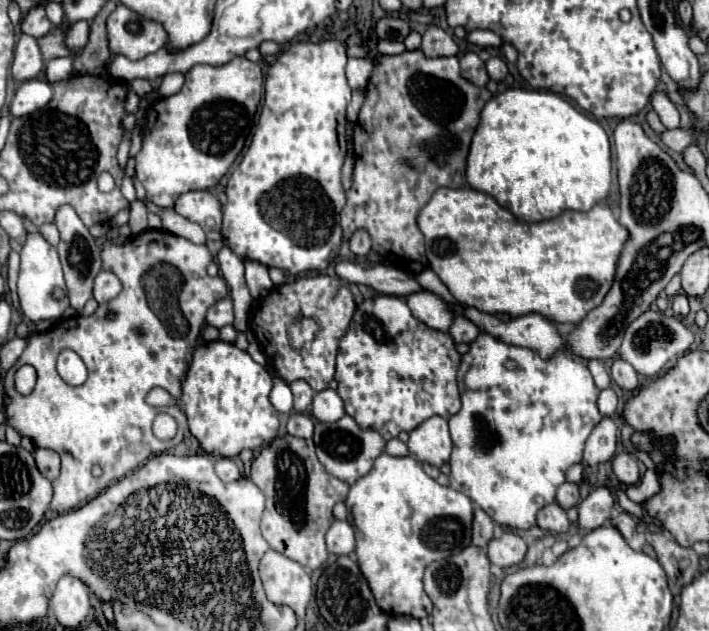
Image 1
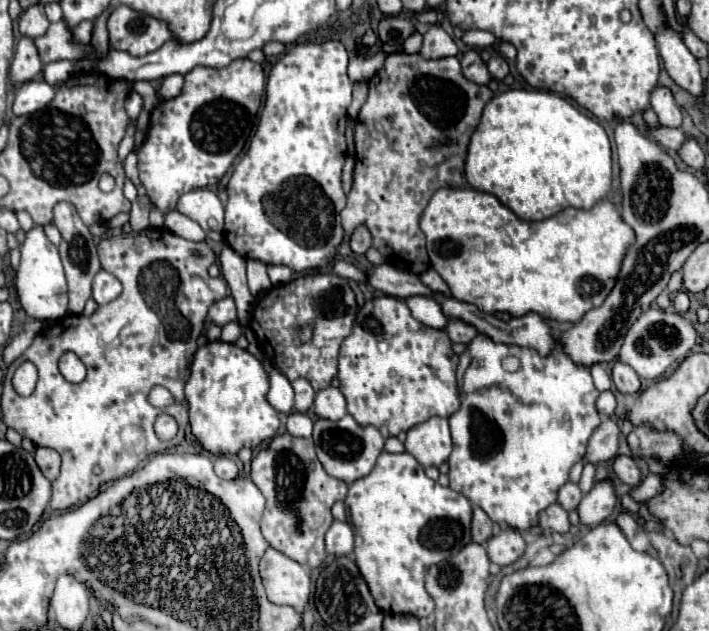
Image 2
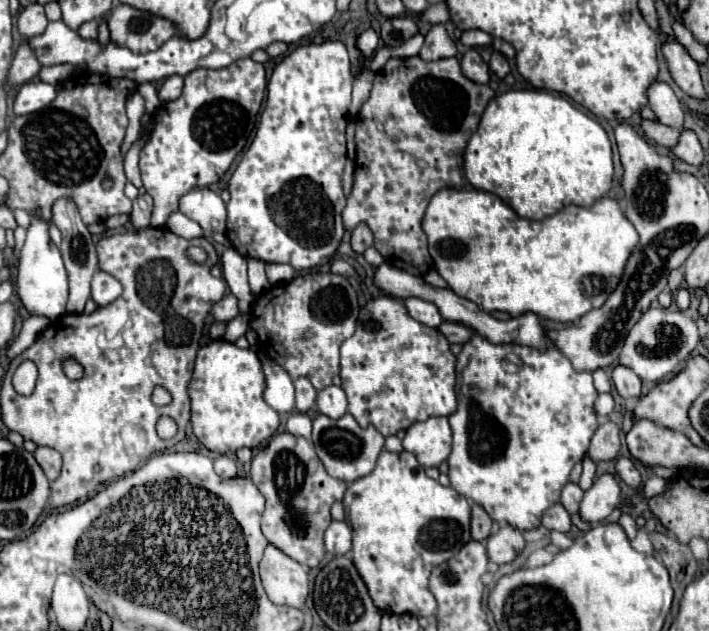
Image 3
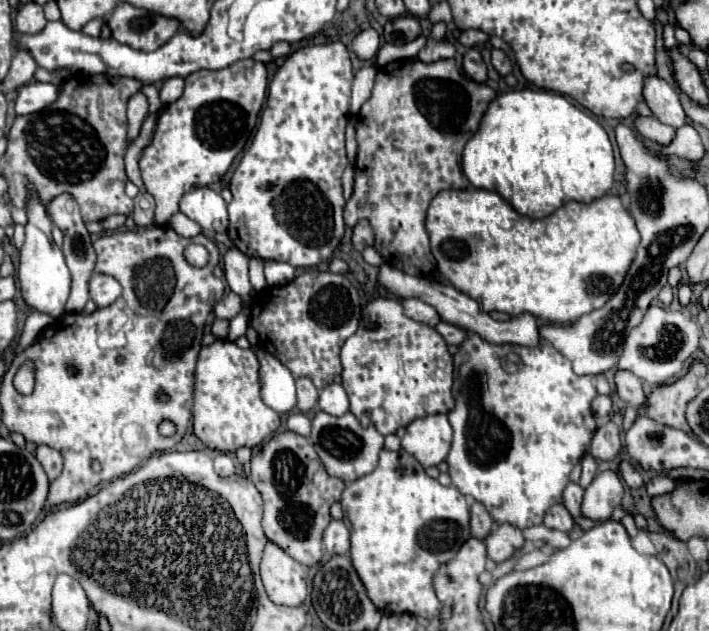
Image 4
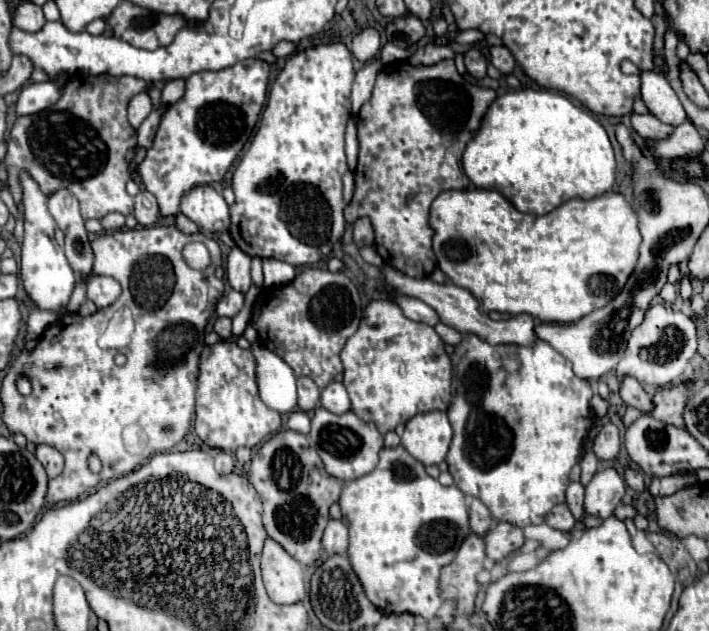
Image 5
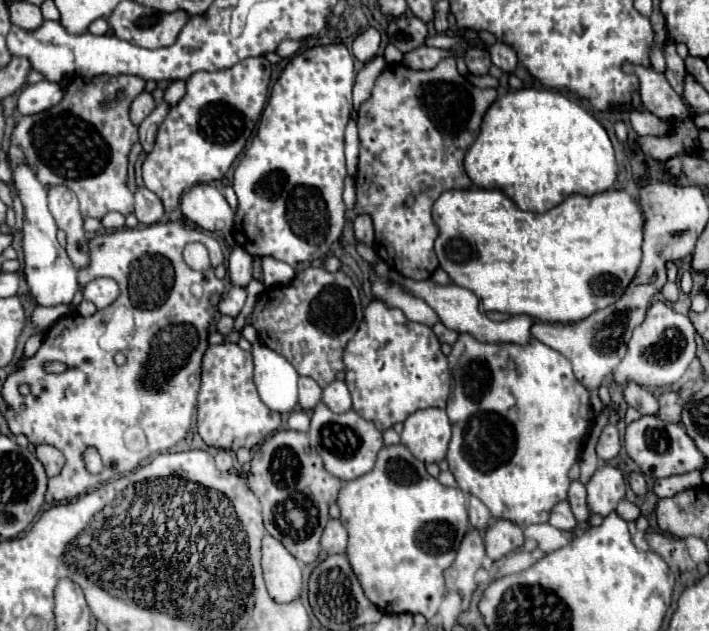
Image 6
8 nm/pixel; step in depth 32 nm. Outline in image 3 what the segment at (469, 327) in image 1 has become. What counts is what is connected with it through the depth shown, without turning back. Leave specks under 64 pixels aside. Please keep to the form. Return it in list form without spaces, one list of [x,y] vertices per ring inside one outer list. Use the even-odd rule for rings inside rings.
[[[442,322],[438,326],[438,330],[446,336],[446,340],[450,344],[464,344],[470,336],[472,336],[472,330],[462,326],[462,324],[454,324],[454,322]]]

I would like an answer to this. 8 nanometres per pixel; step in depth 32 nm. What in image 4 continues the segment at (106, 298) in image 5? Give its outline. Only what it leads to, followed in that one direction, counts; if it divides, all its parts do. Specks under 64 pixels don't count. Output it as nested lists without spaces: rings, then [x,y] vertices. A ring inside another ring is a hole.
[[[98,272],[92,274],[92,280],[88,282],[88,290],[90,290],[90,298],[96,302],[98,308],[112,304],[122,294],[118,280],[106,274],[98,274]]]

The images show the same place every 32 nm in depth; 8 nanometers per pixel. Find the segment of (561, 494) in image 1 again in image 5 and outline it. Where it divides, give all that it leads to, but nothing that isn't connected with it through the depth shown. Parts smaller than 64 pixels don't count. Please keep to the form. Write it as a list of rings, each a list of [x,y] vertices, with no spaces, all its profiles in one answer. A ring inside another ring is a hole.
[[[570,482],[566,490],[566,504],[576,520],[582,520],[586,516],[584,512],[584,486],[580,482]]]

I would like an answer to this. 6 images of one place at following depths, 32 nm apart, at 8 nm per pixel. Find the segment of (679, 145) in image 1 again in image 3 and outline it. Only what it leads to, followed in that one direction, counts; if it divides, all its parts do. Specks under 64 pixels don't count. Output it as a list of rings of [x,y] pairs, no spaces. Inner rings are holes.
[[[648,126],[648,134],[646,138],[664,146],[664,148],[672,148],[678,142],[678,134],[680,130],[676,128],[668,128],[668,126]]]

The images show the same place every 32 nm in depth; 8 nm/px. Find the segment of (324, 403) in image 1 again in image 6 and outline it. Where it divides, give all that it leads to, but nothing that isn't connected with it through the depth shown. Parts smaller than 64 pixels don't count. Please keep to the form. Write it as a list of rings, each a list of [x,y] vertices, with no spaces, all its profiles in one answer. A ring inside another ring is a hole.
[[[334,380],[330,386],[324,388],[322,402],[332,410],[332,412],[346,412],[352,408],[352,398],[348,392],[348,386],[342,380]]]

